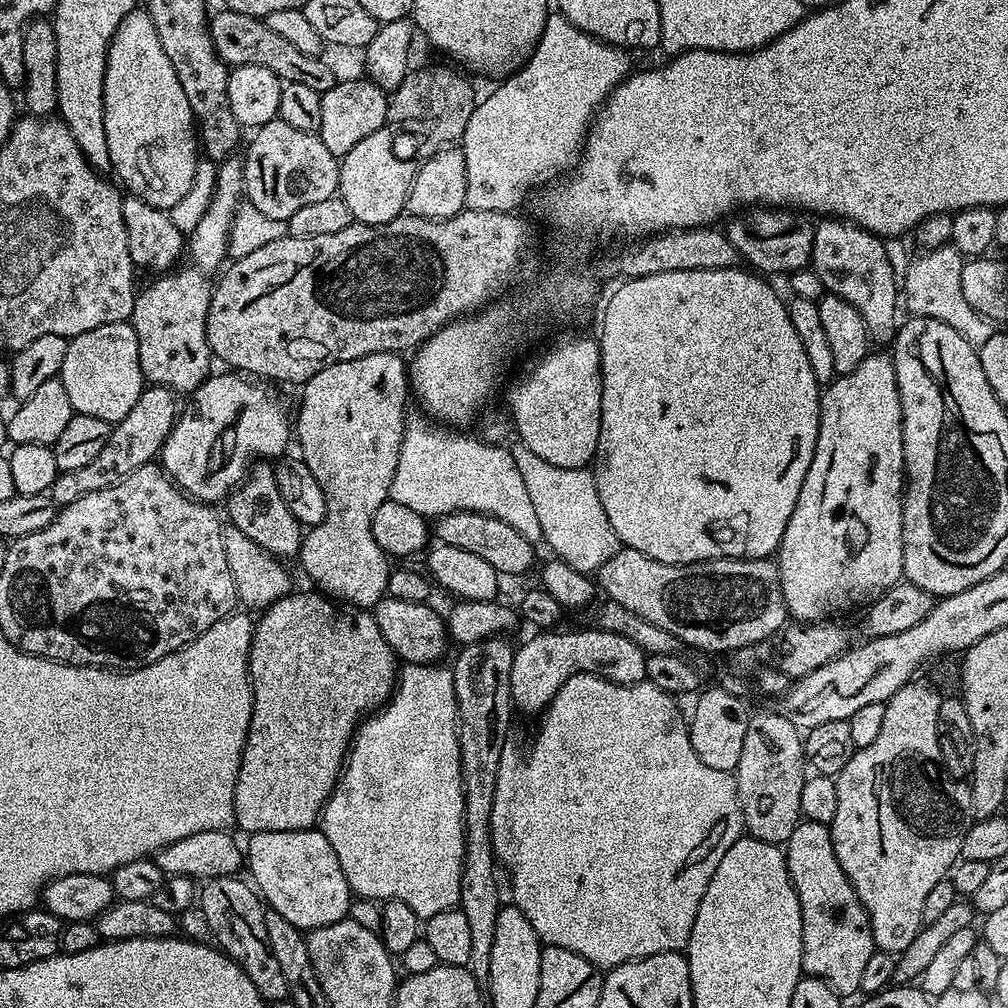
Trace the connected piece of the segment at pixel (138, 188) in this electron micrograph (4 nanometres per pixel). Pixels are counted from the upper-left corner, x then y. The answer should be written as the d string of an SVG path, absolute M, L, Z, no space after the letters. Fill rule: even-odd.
M134 10L130 14L126 14L126 18L122 18L122 22L110 42L106 58L106 82L104 83L104 117L106 118L106 146L110 150L111 171L116 172L115 179L125 189L128 187L127 191L131 195L142 198L155 208L171 210L175 204L182 202L186 190L190 190L190 182L194 182L194 170L198 159L198 125L190 110L190 102L186 102L186 93L182 90L182 82L178 82L178 74L174 74L174 66L170 66L170 58L166 58L166 50L162 50L162 41L158 39L158 30L147 10Z

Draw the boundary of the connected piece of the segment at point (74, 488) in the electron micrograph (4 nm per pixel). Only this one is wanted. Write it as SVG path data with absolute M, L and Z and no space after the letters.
M159 386L145 387L144 393L134 402L130 414L122 418L117 424L111 425L106 446L102 446L99 452L87 466L81 466L78 470L60 472L50 489L52 501L58 506L78 502L86 494L92 494L94 490L106 490L106 486L114 486L122 482L138 466L146 466L153 463L159 457L164 448L166 438L170 430L176 424L178 404L176 408L177 393L170 388Z

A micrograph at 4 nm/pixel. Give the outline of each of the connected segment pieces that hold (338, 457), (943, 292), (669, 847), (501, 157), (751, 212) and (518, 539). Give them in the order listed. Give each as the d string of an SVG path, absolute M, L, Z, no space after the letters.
M379 351L377 354L363 355L362 358L347 359L346 362L332 363L328 367L324 367L311 376L308 381L303 383L302 398L300 400L300 408L298 410L298 418L294 420L294 434L298 436L300 442L300 457L305 464L310 468L314 478L316 478L324 496L326 498L326 514L324 520L317 525L311 527L301 539L300 550L298 553L298 561L305 574L315 583L313 584L319 591L322 591L326 596L338 601L342 604L357 607L361 610L373 609L377 602L382 600L387 595L389 574L392 571L389 557L387 557L378 546L378 542L374 540L372 532L372 516L378 506L384 500L389 499L389 490L394 473L398 466L398 455L401 454L401 443L404 441L404 426L406 423L406 400L410 398L410 376L408 373L407 363L403 362L404 358L397 352Z
M951 245L927 249L918 258L909 261L907 274L902 278L902 302L912 316L930 317L946 322L973 346L986 342L994 331L993 323L976 312L965 299L960 285L960 274L964 260L960 252Z
M580 672L576 676L571 676L566 683L554 694L554 698L549 702L546 711L543 713L544 725L536 732L536 737L532 740L532 745L528 748L525 756L519 756L512 750L505 751L504 757L500 759L500 773L496 779L496 789L494 790L494 806L492 807L492 851L499 863L508 871L508 876L512 879L511 903L526 914L526 922L534 926L534 934L538 934L541 945L544 946L562 946L562 950L574 950L574 954L582 954L586 962L590 962L595 968L601 970L611 970L625 964L631 960L641 960L654 954L663 952L678 952L688 947L690 930L694 926L694 914L698 914L698 906L702 902L702 894L706 894L706 886L710 886L710 878L714 870L718 870L718 862L722 862L722 854L734 846L734 842L739 840L745 831L744 815L740 809L740 802L736 794L736 777L732 772L723 772L722 770L712 770L698 758L694 752L694 746L691 745L689 736L689 725L686 723L686 716L680 713L680 708L676 705L677 697L671 692L658 690L658 686L647 682L639 684L615 684L609 680L603 680L601 676L591 672Z
M558 10L553 11L548 17L546 26L542 30L540 40L536 43L536 49L532 55L512 73L499 81L500 84L488 97L481 99L477 103L474 114L470 114L470 122L466 122L466 130L462 137L462 151L466 158L466 205L474 210L498 210L499 212L511 212L519 209L519 204L528 196L531 188L536 188L539 184L544 184L547 180L555 178L559 172L567 173L579 161L582 149L588 134L588 129L600 107L605 104L612 92L630 75L628 68L629 53L623 48L617 48L615 44L605 44L604 41L596 39L595 36L586 34L574 26Z
M752 206L740 210L727 221L728 240L736 248L741 261L749 260L757 273L784 272L791 274L809 267L812 262L814 242L813 221L803 220L803 215L775 206Z
M451 512L439 517L434 524L434 536L441 544L459 546L462 550L470 550L470 554L478 554L478 558L490 562L490 566L494 566L494 570L504 578L524 576L532 567L537 567L534 545L526 542L514 526L506 526L506 522L498 522L498 518L481 512Z

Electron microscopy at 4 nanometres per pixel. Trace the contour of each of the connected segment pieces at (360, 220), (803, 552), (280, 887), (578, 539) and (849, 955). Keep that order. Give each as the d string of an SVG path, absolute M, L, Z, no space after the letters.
M387 127L374 130L362 138L354 150L340 160L340 187L338 195L350 206L353 221L358 224L385 224L405 211L408 191L412 185L414 164L403 160L392 149L392 136Z
M870 354L854 370L837 375L832 383L823 389L820 398L820 429L818 430L818 442L814 450L814 458L810 462L810 470L806 470L802 490L798 490L798 502L794 506L794 514L790 514L790 522L786 522L786 534L782 534L782 542L774 560L777 570L780 572L780 585L782 586L784 601L788 607L788 614L793 621L824 622L829 618L836 618L839 612L848 612L851 608L858 607L859 604L862 606L872 604L895 584L901 583L904 575L902 514L904 513L905 487L902 406L898 398L896 371L892 365L891 355L876 356L876 354Z
M253 832L247 840L247 875L267 907L282 914L290 926L301 930L321 928L351 913L353 893L346 874L342 874L342 866L338 866L338 854L334 854L334 846L326 842L323 832Z
M513 444L510 451L522 473L522 483L534 502L538 523L544 531L543 543L549 544L556 551L553 553L571 568L599 569L613 554L614 537L610 518L606 518L606 510L602 510L602 498L598 498L595 475L588 468L550 466L550 462L538 458L526 445Z
M801 819L800 825L790 834L784 848L784 857L788 863L788 873L792 879L794 890L798 894L798 902L802 910L802 966L804 972L825 980L842 998L857 995L862 982L862 969L870 954L877 951L872 937L872 927L868 921L866 910L842 866L838 866L838 858L834 854L832 829L827 824L819 824L813 820Z

